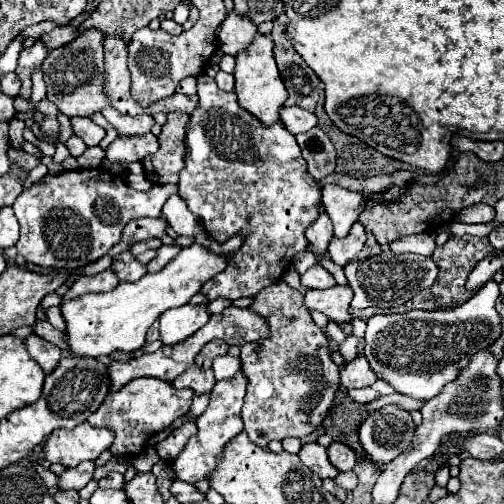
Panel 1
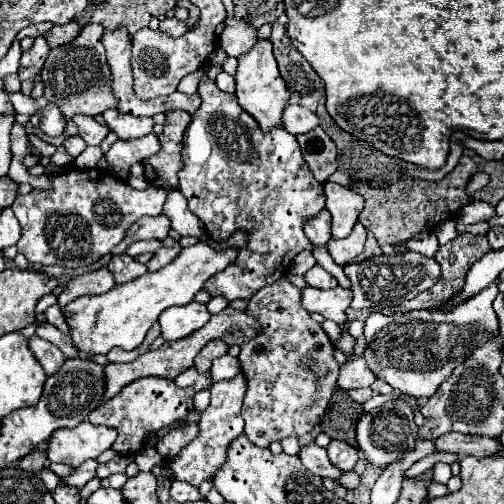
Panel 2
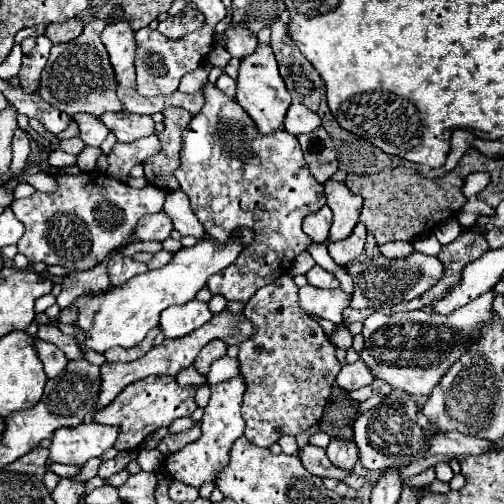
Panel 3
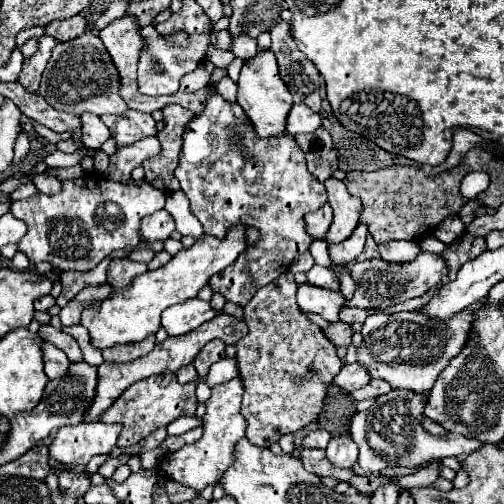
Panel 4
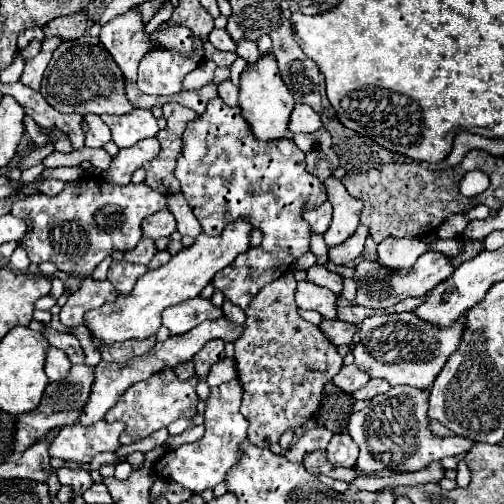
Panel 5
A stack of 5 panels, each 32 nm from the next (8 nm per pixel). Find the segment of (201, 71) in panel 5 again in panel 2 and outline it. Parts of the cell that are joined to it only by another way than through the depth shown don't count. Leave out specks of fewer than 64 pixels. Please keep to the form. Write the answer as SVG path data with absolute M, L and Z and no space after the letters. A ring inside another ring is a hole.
M206 64L206 66L202 66L200 70L196 70L196 72L188 74L188 76L184 76L184 78L180 80L180 84L178 84L178 92L194 94L194 92L198 90L198 84L202 82L200 78L202 78L202 76L206 76L206 74L208 74L208 70L210 70L210 64Z

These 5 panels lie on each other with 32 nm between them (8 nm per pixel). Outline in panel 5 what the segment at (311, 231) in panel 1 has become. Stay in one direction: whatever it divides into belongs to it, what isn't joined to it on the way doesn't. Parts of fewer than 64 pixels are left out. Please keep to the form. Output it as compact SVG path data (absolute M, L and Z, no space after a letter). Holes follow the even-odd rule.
M324 202L312 210L304 210L302 212L302 218L310 224L312 232L318 232L318 234L324 234L330 226L330 220L332 220L332 204L330 202Z

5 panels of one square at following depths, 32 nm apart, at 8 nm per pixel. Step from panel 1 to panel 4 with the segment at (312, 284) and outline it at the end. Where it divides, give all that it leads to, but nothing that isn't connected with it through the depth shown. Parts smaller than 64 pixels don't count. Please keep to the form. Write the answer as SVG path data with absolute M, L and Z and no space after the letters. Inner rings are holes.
M314 264L314 266L306 272L306 276L308 276L308 282L314 284L314 286L330 288L330 290L340 290L340 280L338 280L338 276L336 276L332 270L328 270L328 268L322 268L322 266Z

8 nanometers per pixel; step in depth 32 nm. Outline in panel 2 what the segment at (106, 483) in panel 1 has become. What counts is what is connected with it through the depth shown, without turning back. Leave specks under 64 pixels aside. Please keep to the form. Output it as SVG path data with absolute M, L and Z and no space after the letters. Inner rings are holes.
M125 473L112 474L101 481L101 486L105 488L111 487L120 490L126 483L127 479L128 478Z

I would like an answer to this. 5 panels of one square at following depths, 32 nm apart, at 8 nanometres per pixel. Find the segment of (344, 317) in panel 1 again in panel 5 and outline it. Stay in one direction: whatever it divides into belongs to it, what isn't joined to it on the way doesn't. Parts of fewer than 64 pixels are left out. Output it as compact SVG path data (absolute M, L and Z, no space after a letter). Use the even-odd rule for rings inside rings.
M308 280L298 282L296 304L298 308L304 308L304 310L316 310L324 318L336 318L336 294Z

